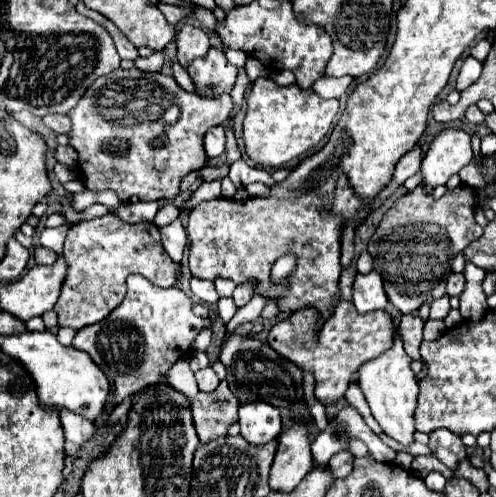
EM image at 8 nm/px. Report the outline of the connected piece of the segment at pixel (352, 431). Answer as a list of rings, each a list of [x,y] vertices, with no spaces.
[[[347,406],[343,408],[335,420],[329,422],[327,430],[323,430],[315,442],[311,444],[311,452],[313,452],[313,460],[317,464],[327,464],[329,458],[341,450],[347,448],[349,444],[349,438],[361,438],[371,456],[379,462],[395,462],[395,452],[385,446],[377,434],[371,432],[371,428],[363,422],[361,414],[353,408],[353,406]]]

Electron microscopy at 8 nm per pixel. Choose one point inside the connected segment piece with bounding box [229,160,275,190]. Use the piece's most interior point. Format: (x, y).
(241, 174)

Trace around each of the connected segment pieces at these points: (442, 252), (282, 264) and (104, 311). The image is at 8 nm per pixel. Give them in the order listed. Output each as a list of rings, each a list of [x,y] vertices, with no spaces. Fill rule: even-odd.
[[[467,184],[447,190],[439,200],[417,186],[413,192],[401,196],[383,216],[369,240],[367,252],[373,256],[373,268],[381,274],[385,292],[395,310],[401,314],[413,314],[421,304],[445,294],[445,274],[451,272],[453,258],[479,236],[479,226],[473,216],[475,202],[475,190]],[[423,274],[439,276],[427,280]]]
[[[285,256],[285,258],[279,258],[277,262],[275,262],[275,266],[273,266],[273,278],[275,280],[281,280],[281,278],[285,278],[295,266],[295,262],[293,262],[295,258],[293,256]]]
[[[113,214],[73,224],[65,238],[63,258],[67,276],[55,312],[59,316],[59,326],[71,326],[75,330],[103,320],[121,304],[127,292],[125,280],[129,274],[141,274],[155,286],[169,288],[175,284],[179,272],[179,264],[173,262],[161,246],[159,228],[153,222],[127,224]]]

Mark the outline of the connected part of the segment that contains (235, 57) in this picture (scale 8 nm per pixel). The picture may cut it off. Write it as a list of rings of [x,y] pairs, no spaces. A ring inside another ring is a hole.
[[[223,48],[227,60],[231,60],[237,68],[245,68],[245,60],[247,60],[247,54],[241,52],[241,50],[231,50],[231,48]]]

